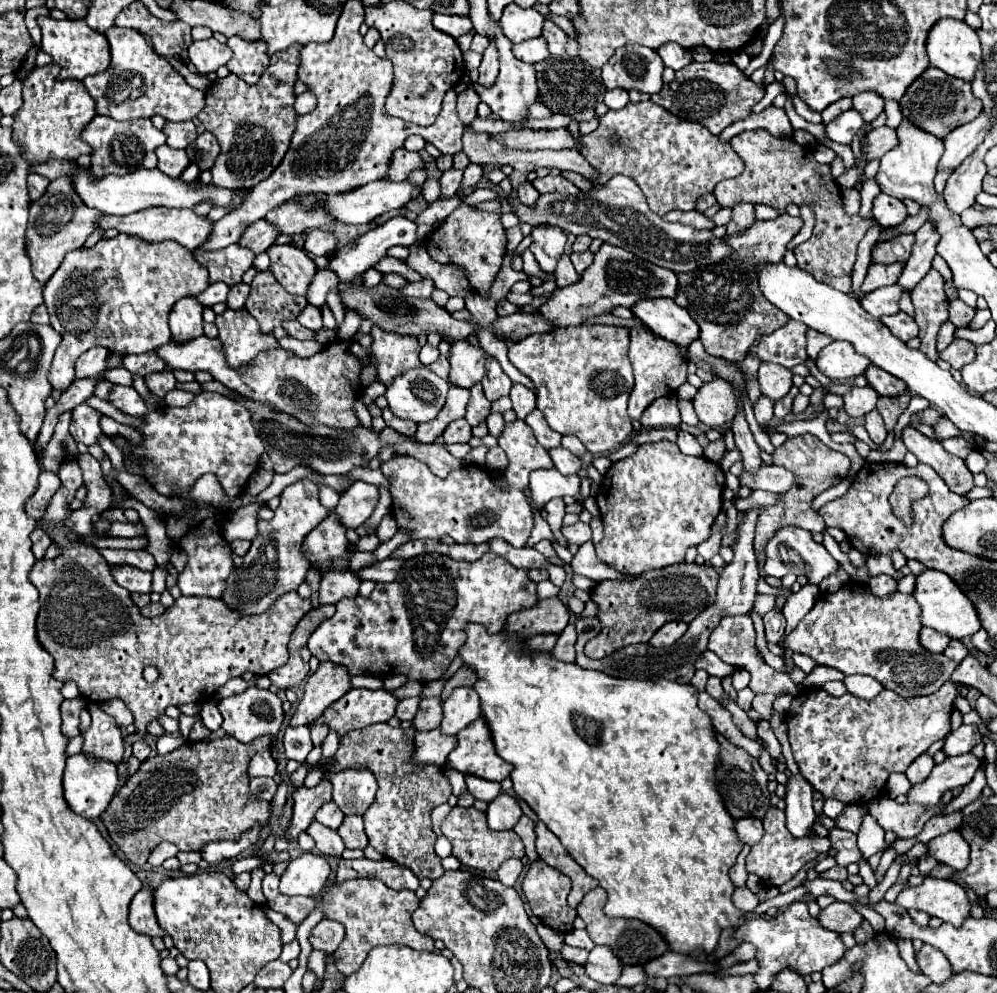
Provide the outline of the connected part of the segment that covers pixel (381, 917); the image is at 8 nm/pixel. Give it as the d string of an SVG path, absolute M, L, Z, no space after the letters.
M269 873L263 877L263 893L267 897L267 903L273 911L283 913L289 921L295 925L303 923L313 909L323 909L325 919L333 919L343 923L345 927L345 939L341 941L339 949L333 953L335 965L343 975L355 973L361 963L365 961L367 953L377 945L407 945L417 951L433 951L433 939L427 935L421 935L413 923L411 913L413 907L419 905L419 899L413 891L395 891L383 885L379 879L349 879L349 881L333 881L319 899L315 897L285 897L279 893L279 877L275 873Z

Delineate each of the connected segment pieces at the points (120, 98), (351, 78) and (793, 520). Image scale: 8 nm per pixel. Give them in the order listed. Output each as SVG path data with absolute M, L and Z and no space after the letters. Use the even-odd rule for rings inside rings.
M113 25L105 33L111 47L111 65L105 73L85 77L83 83L97 103L97 113L117 121L161 115L167 121L189 121L199 115L205 105L205 93L191 87L167 59L159 57L145 37L135 29ZM139 87L139 89L133 89Z
M347 1L331 43L303 45L297 77L311 93L315 93L317 107L307 115L297 115L291 147L283 163L269 175L269 179L251 189L247 203L243 203L239 211L227 213L213 225L209 239L201 243L197 251L217 251L237 243L251 221L263 219L273 207L297 195L345 193L353 187L383 179L391 153L403 147L403 141L413 133L421 135L427 143L433 143L441 153L455 155L461 151L465 125L459 121L455 111L455 91L447 91L439 119L429 127L419 127L385 113L385 97L393 85L393 63L387 57L377 57L373 49L365 45L363 35L359 33L363 21L365 7L361 1Z
M809 433L787 439L781 447L777 447L773 451L771 457L773 457L773 465L781 465L795 475L795 487L791 487L791 491L785 491L783 495L779 495L779 501L775 505L761 507L759 523L755 525L755 551L763 551L765 541L779 527L785 527L785 525L803 527L811 533L821 533L825 529L825 523L823 523L823 517L813 509L811 503L825 489L841 483L847 477L849 467L851 467L851 461L849 461L847 455L833 451L831 447L827 447L815 435L809 435Z

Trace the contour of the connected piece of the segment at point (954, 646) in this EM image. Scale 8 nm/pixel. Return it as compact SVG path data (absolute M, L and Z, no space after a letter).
M953 639L953 641L949 643L949 647L943 651L943 655L947 655L949 659L955 659L957 663L961 663L967 653L969 653L969 649L967 649L961 641L955 641L955 639Z

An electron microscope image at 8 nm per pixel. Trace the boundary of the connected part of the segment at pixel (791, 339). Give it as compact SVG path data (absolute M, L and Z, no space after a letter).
M787 321L781 329L771 335L761 335L749 353L757 353L761 361L779 363L783 367L793 367L807 359L805 351L805 331L807 327L797 321Z

